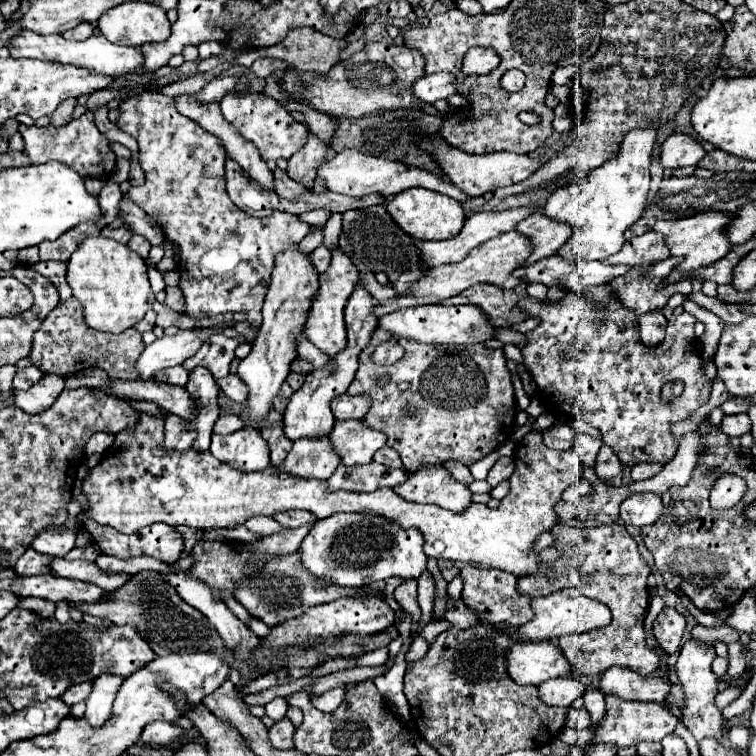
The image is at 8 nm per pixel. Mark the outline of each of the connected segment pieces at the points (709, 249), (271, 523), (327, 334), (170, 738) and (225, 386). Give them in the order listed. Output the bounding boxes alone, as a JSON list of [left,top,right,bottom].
[[651,210,733,272],[243,516,285,534],[305,248,359,356],[141,722,183,744],[217,374,247,402]]

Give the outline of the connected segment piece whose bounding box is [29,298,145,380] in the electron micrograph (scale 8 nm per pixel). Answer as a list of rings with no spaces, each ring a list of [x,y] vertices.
[[[69,298],[65,302],[59,302],[59,306],[55,306],[55,310],[43,320],[43,326],[39,326],[39,330],[35,332],[29,360],[43,374],[73,376],[83,372],[85,368],[97,366],[105,370],[109,378],[139,380],[139,374],[135,374],[135,362],[143,350],[143,338],[135,328],[125,330],[123,334],[105,334],[91,330],[83,322],[83,306],[79,306],[79,300]]]

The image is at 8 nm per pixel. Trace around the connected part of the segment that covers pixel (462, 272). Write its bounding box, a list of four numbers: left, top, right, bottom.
[375,230,533,318]

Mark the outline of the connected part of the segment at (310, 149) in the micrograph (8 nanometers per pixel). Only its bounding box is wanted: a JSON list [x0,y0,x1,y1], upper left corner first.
[287,136,327,190]

